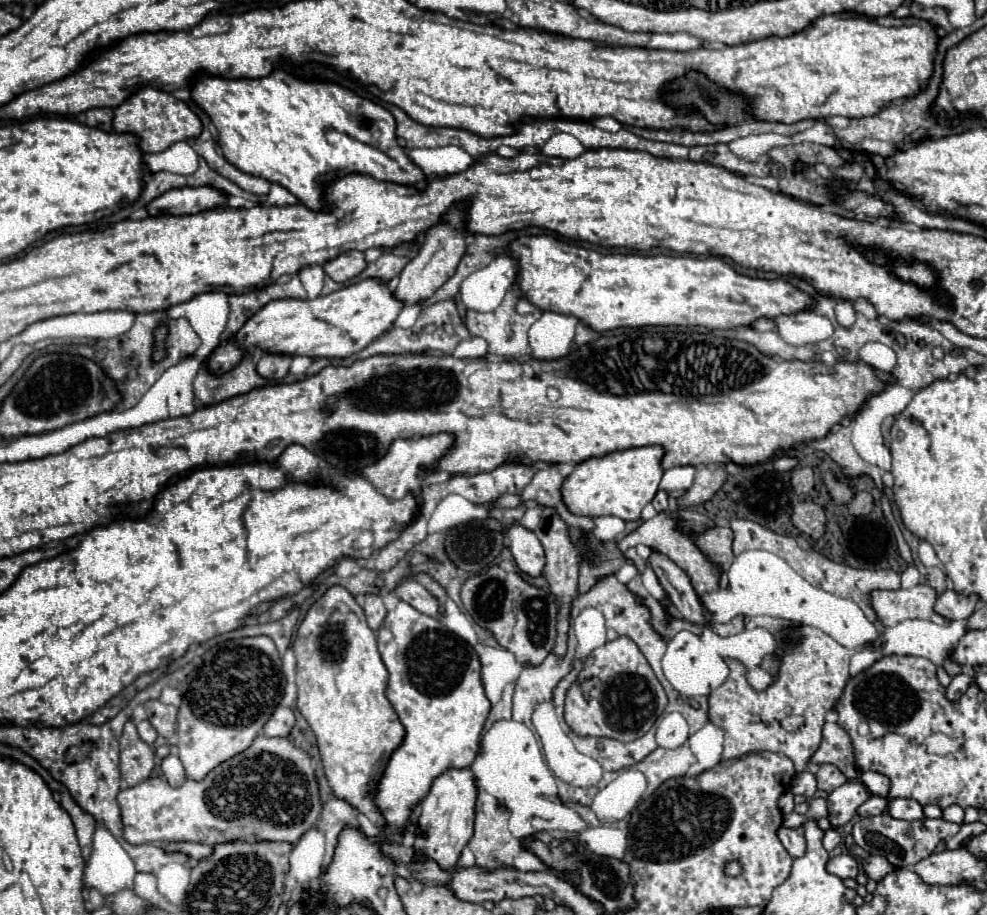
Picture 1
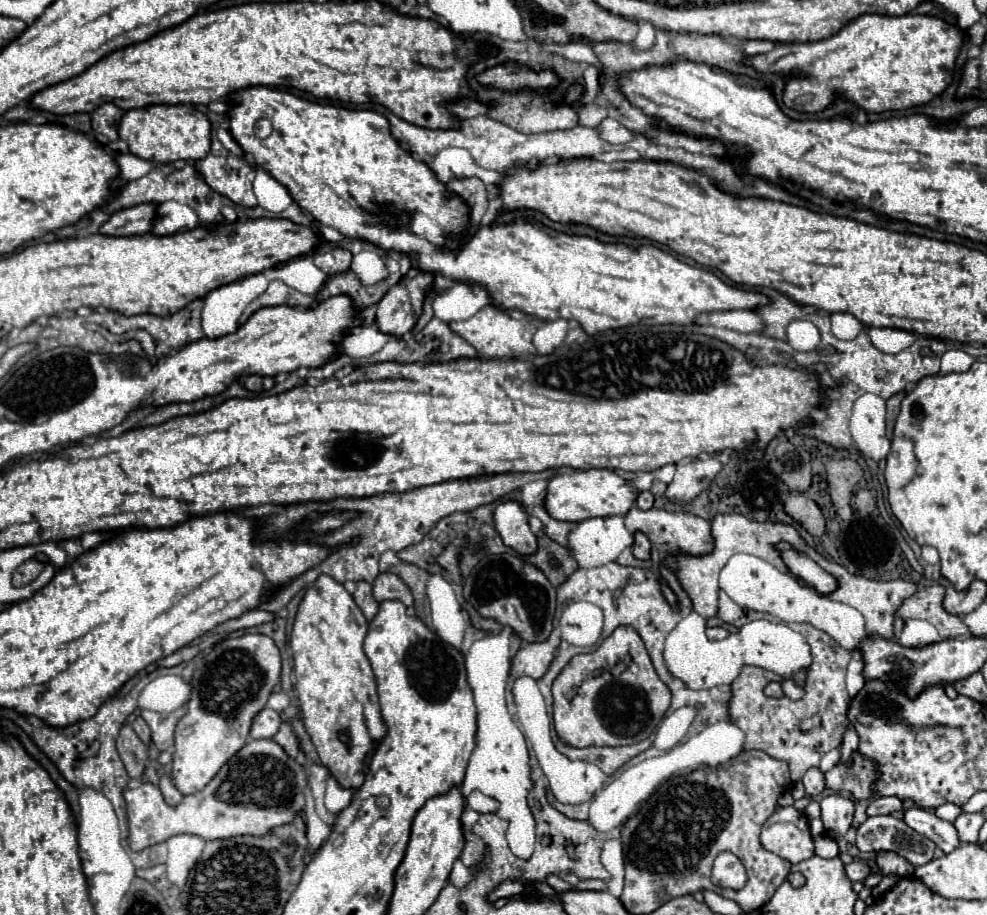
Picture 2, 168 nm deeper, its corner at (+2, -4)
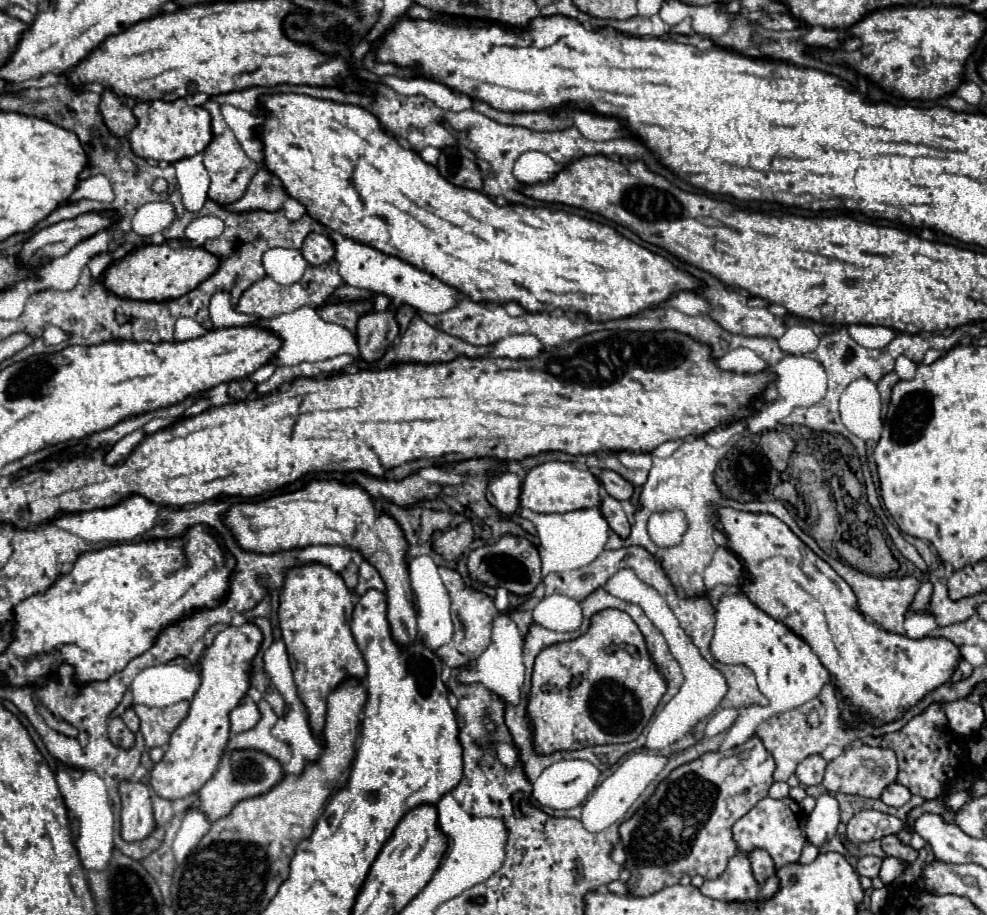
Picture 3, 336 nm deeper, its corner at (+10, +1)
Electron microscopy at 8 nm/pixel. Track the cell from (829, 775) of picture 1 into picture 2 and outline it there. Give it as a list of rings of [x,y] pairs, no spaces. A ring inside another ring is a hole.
[[[852,753],[852,763],[838,763],[826,773],[826,787],[836,793],[850,793],[854,799],[874,797],[872,785],[880,779],[876,761],[868,761],[862,753]]]

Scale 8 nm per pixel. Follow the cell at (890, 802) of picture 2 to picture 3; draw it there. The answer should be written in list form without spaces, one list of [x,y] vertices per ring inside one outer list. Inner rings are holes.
[[[890,784],[884,792],[882,792],[882,796],[880,796],[880,800],[886,804],[886,806],[894,806],[894,808],[900,808],[902,804],[906,804],[908,800],[910,800],[910,792],[908,792],[908,788],[904,788],[902,784]]]

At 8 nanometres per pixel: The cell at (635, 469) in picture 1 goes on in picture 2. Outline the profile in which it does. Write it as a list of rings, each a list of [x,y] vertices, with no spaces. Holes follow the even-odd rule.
[[[572,469],[560,473],[548,481],[544,507],[550,517],[558,521],[584,521],[588,517],[608,517],[608,515],[626,515],[628,509],[636,503],[638,491],[626,483],[626,479],[618,477],[610,469]]]

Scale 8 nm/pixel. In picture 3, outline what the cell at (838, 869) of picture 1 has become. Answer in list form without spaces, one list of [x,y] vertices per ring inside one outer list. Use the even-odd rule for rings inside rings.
[[[864,856],[856,862],[854,870],[858,876],[868,876],[868,878],[876,878],[878,876],[878,870],[880,870],[880,862],[882,858],[876,858],[876,856]]]

